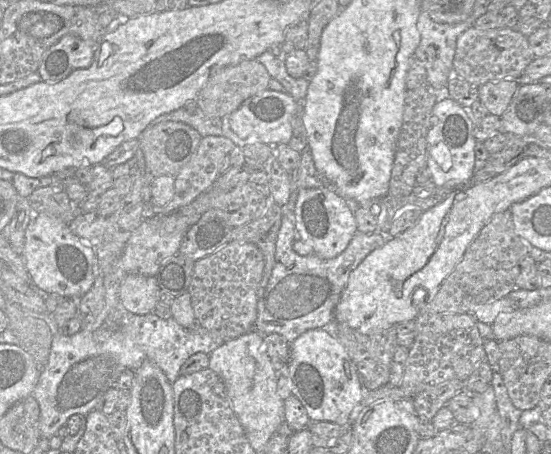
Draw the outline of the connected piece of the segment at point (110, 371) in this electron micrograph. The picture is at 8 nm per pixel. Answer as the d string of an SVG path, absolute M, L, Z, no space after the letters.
M126 314L121 318L118 329L103 328L88 332L80 330L71 336L60 333L53 335L50 353L45 366L40 370L38 381L32 396L39 406L39 433L43 438L51 438L57 430L65 426L72 415L86 416L96 409L102 395L111 387L116 387L120 374L126 369L136 370L145 361L151 361L165 374L168 381L173 383L180 374L182 364L193 354L204 352L210 354L218 347L210 333L197 325L195 328L181 326L173 317L162 319L155 314Z

